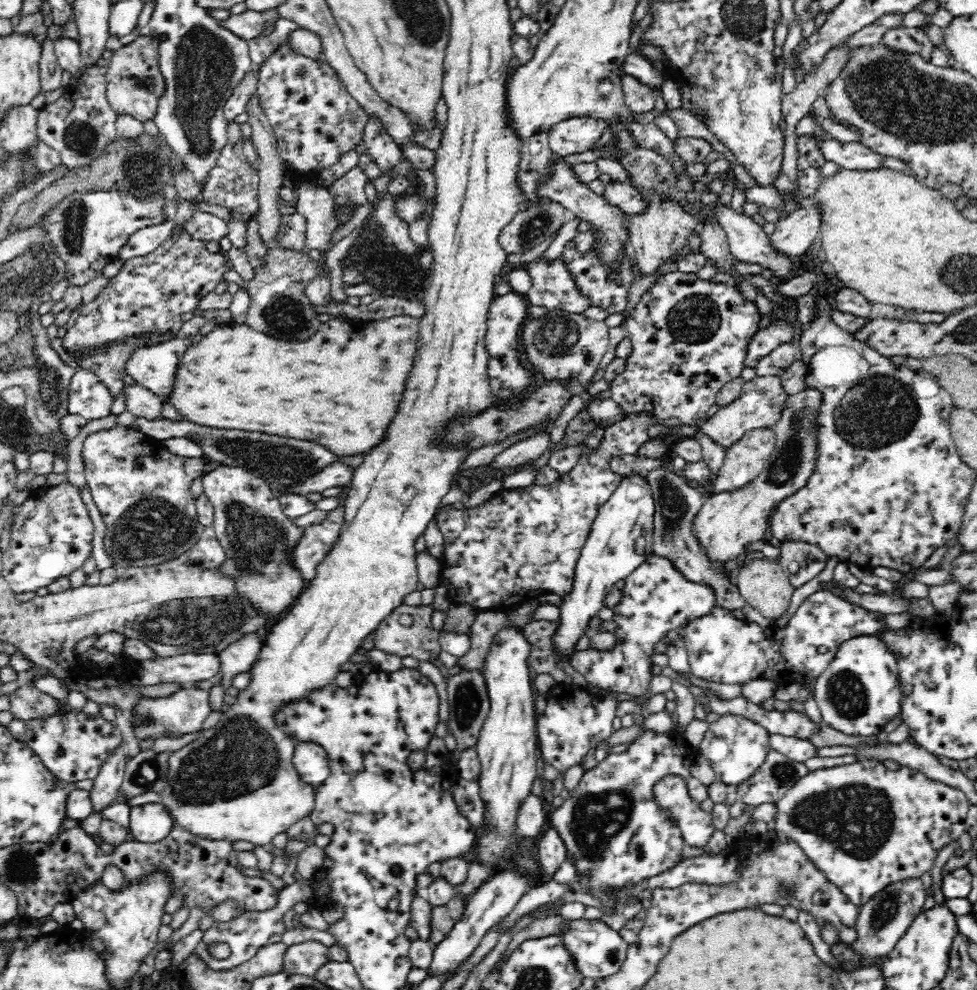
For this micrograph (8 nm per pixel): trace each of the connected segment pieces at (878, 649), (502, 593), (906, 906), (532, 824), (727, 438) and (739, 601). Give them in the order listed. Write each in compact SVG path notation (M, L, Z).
M861 636L843 642L827 672L811 687L811 695L823 716L822 722L848 736L883 736L884 725L888 724L895 714L901 712L903 695L897 680L898 675L899 660L894 657L880 636Z
M628 416L618 420L616 423L612 423L604 428L604 434L600 444L598 446L590 447L588 452L582 453L578 464L570 470L560 474L557 480L550 482L550 484L532 483L529 486L518 486L518 488L506 489L502 487L500 491L496 492L492 498L486 500L479 506L471 508L465 507L465 509L455 508L452 504L446 504L446 506L439 506L437 513L434 515L434 525L442 531L444 537L444 553L438 558L441 564L440 570L440 582L439 586L444 586L447 590L447 598L451 604L463 605L467 604L474 607L477 611L502 611L507 613L510 609L514 609L518 604L534 598L538 598L538 595L542 594L558 594L563 597L566 593L570 592L571 584L574 580L575 568L577 560L579 559L582 548L585 548L586 542L589 540L590 533L593 531L593 524L597 519L600 508L603 504L606 504L610 497L614 494L614 491L620 488L622 482L626 479L633 478L634 473L626 475L626 472L612 472L610 470L609 462L614 456L624 456L624 454L635 454L639 452L639 448L648 440L647 427L651 425L650 419L642 418L643 416Z
M907 877L898 881L891 881L879 892L860 906L860 914L856 925L858 940L851 945L864 956L884 956L898 942L899 936L906 932L917 914L924 909L927 890L920 877Z
M530 792L520 801L515 819L516 833L519 836L535 837L547 822L542 798Z
M757 376L754 380L746 381L738 400L728 406L716 408L700 426L700 432L716 443L720 449L728 451L748 431L759 428L772 428L783 416L787 394L781 389L779 376Z
M664 467L650 470L646 476L642 477L650 489L652 503L654 503L654 516L652 522L652 541L654 554L666 557L674 561L674 564L689 577L690 580L705 581L713 584L717 589L718 607L730 609L742 609L744 597L741 592L734 586L734 583L728 582L729 574L720 574L720 570L710 570L707 566L706 559L698 552L694 531L692 531L692 520L698 512L705 499L704 488L698 487L691 483L688 478L679 471L669 470Z

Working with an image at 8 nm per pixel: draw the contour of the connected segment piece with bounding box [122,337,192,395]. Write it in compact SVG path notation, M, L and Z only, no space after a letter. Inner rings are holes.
M173 338L148 347L140 347L128 352L122 360L122 370L140 386L156 394L166 393L171 384L178 356L186 350L192 338Z

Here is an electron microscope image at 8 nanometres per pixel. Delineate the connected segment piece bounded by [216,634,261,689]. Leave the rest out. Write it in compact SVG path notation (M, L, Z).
M246 635L244 639L216 654L220 661L219 670L223 674L221 682L224 682L224 688L232 686L234 676L246 672L254 664L261 644L259 635Z

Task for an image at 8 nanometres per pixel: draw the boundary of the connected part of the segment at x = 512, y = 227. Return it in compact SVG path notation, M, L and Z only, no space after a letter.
M550 203L549 207L538 207L532 211L519 210L501 230L498 240L500 249L506 256L522 254L556 234L568 217L558 203Z

